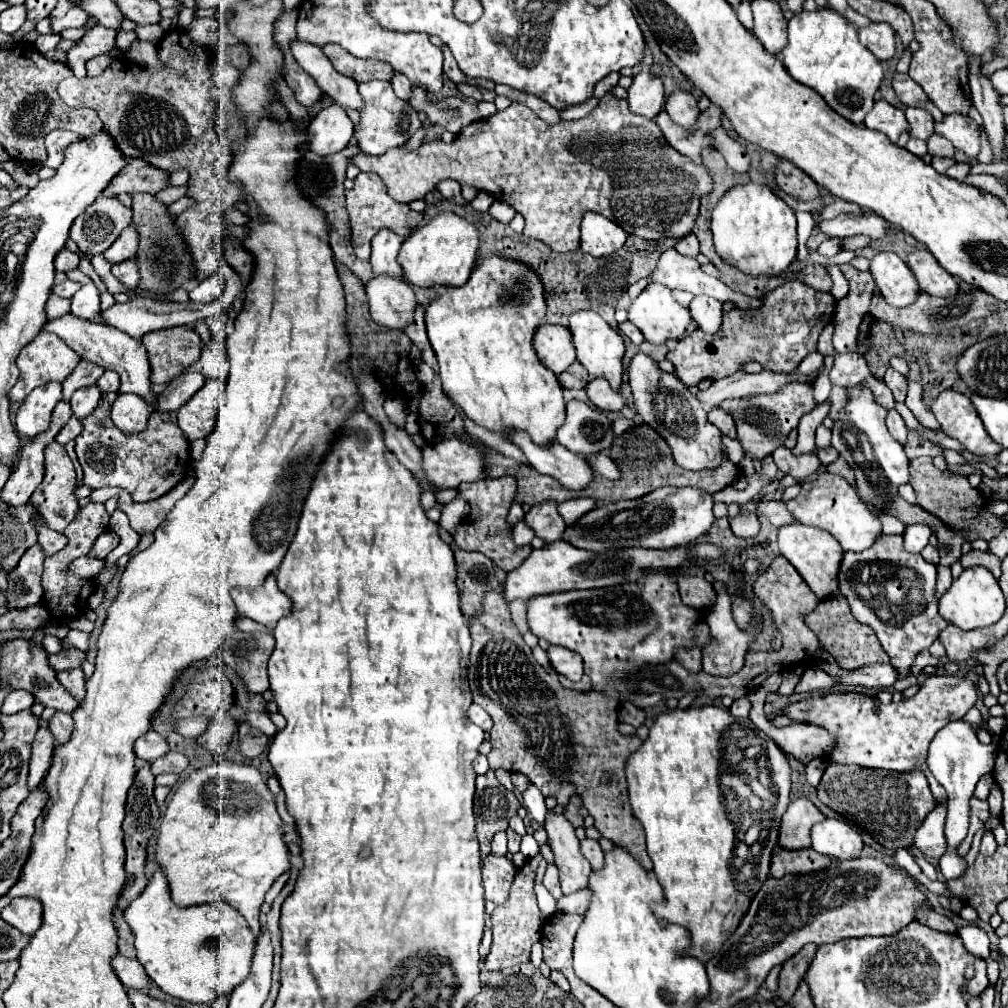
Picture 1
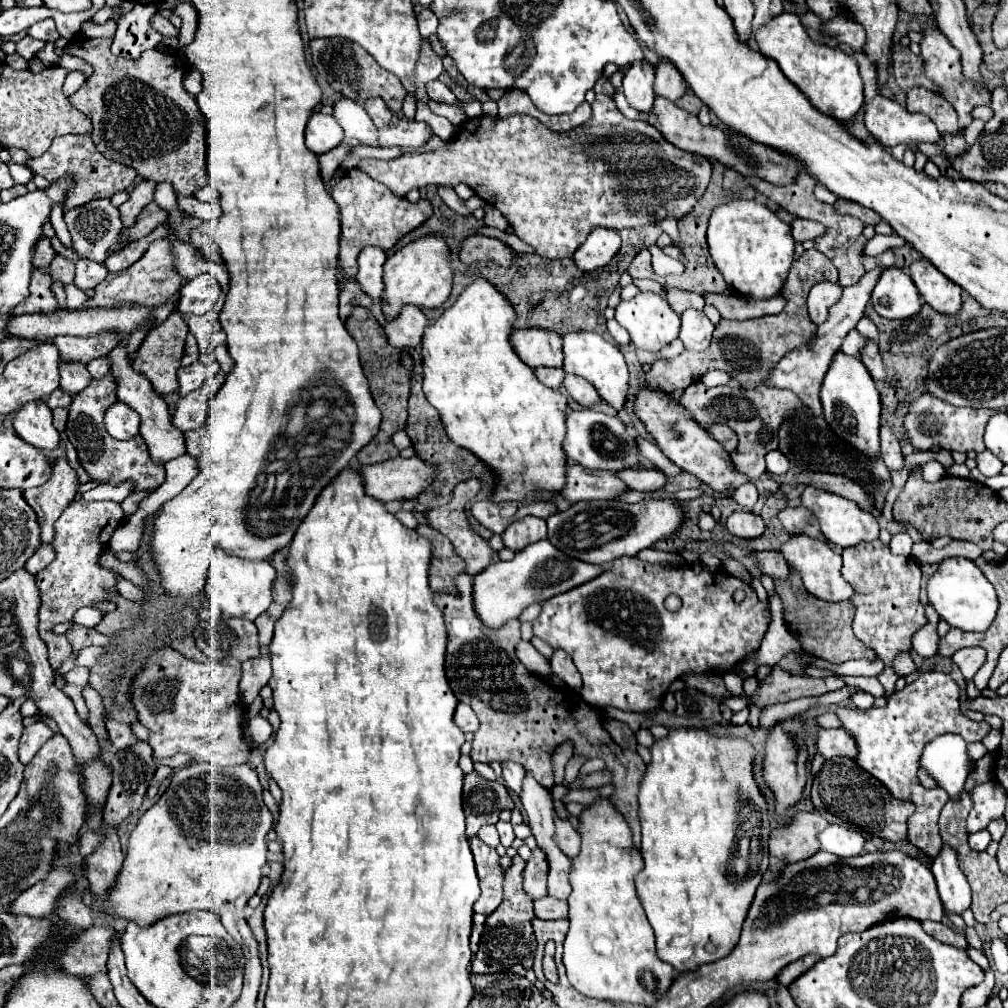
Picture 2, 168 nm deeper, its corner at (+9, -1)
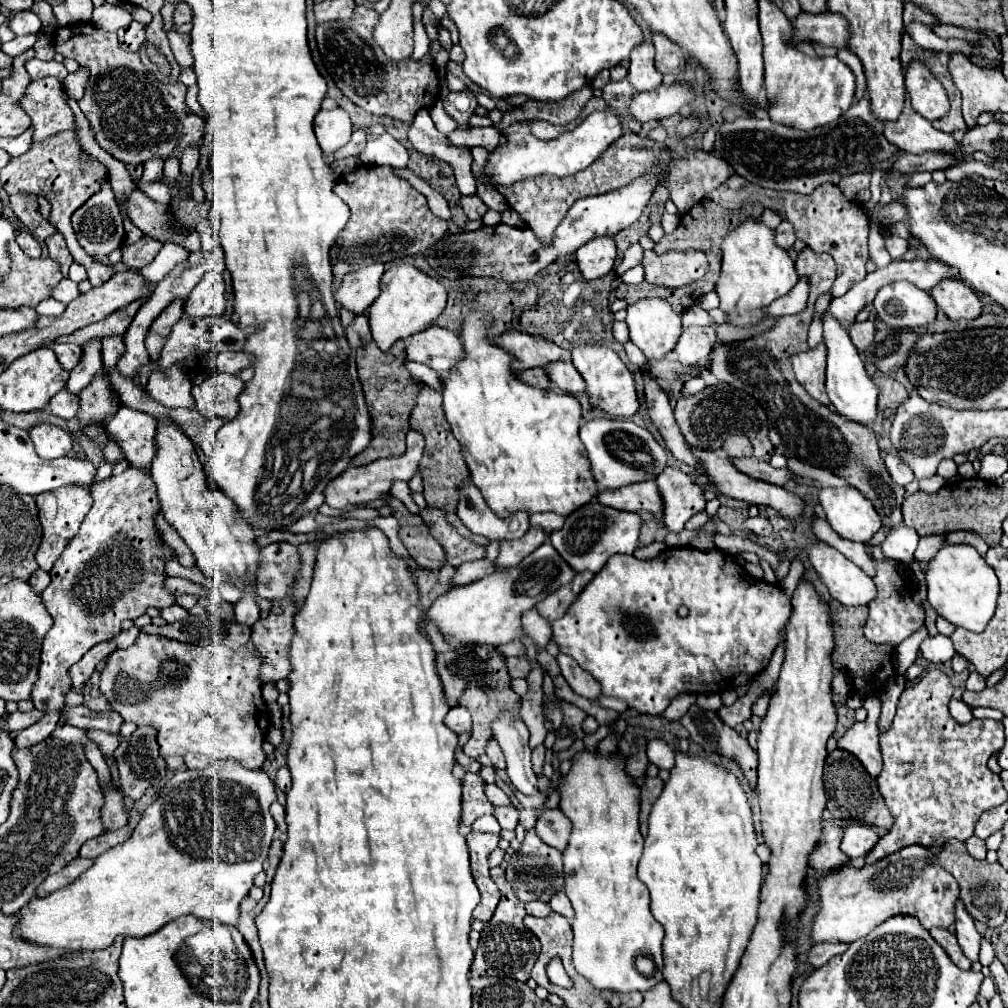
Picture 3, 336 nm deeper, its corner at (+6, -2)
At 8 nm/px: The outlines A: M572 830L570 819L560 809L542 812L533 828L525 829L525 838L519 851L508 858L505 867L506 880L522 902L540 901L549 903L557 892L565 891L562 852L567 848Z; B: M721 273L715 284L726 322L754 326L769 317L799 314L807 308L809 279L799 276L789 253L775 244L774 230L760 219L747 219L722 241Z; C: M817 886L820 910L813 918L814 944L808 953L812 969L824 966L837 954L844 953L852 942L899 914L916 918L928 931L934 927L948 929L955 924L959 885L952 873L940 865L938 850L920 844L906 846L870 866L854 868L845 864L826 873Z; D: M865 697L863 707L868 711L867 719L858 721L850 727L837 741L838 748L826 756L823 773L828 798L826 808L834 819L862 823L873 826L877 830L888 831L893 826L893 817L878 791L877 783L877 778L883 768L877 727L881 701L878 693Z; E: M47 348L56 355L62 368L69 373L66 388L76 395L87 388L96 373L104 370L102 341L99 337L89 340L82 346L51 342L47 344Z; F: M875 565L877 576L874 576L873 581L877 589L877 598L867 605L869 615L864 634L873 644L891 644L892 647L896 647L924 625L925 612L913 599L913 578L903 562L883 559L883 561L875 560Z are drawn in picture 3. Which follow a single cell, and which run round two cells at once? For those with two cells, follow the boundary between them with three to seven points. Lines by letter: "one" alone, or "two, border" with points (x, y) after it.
A: two, border (534, 827), (536, 834), (547, 845), (555, 847), (560, 853)
B: two, border (798, 277), (797, 282), (788, 291), (776, 298), (764, 310), (769, 316)
C: two, border (814, 943), (830, 940), (846, 941), (849, 944)
D: two, border (838, 748), (849, 751), (861, 763), (863, 768), (876, 779)
E: two, border (81, 346), (81, 355), (68, 372)
F: one

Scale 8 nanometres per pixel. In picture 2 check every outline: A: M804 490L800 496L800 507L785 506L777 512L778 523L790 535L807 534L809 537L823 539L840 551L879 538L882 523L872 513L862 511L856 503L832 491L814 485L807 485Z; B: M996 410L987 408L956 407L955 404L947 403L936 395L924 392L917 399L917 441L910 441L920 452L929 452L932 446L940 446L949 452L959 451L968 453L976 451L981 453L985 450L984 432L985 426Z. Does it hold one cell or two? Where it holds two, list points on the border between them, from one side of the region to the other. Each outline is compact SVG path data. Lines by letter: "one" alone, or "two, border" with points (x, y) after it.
A: two, border (800, 507), (803, 506), (807, 509), (817, 520), (817, 525), (825, 539)
B: one

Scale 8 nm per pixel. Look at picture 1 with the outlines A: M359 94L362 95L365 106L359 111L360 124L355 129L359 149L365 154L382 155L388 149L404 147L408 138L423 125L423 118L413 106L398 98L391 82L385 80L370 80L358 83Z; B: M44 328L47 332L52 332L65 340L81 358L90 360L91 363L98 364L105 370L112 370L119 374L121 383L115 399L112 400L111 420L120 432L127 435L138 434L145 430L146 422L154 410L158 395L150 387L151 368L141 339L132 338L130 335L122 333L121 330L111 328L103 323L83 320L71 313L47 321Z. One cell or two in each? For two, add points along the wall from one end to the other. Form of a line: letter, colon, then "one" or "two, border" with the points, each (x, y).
A: one
B: two, border (117, 393), (136, 394), (153, 408)

